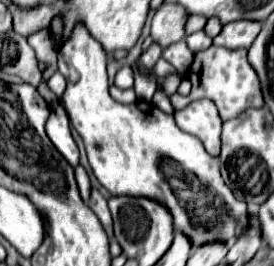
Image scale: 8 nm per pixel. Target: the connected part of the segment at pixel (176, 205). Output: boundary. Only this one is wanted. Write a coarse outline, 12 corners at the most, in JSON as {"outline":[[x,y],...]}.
{"outline":[[82,25],[62,99],[112,195],[166,203],[194,245],[232,245],[248,209],[174,115],[108,93]]}

